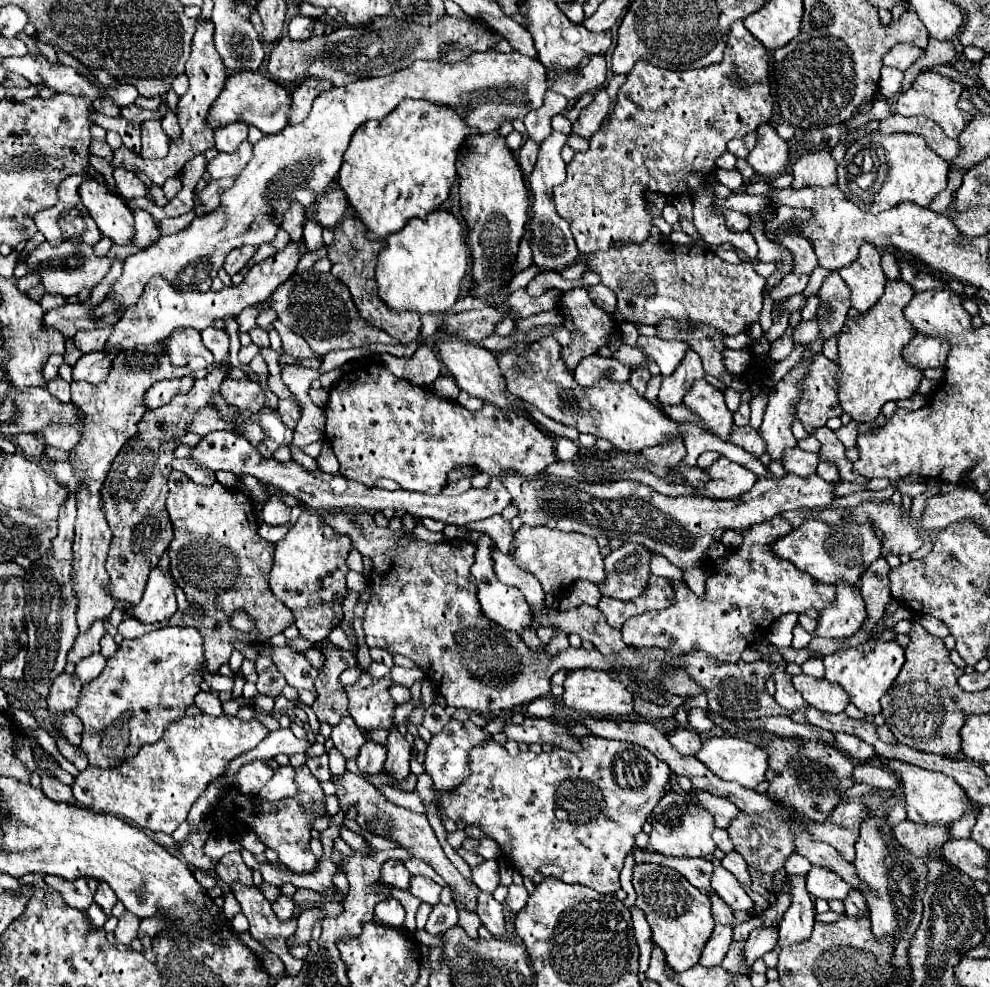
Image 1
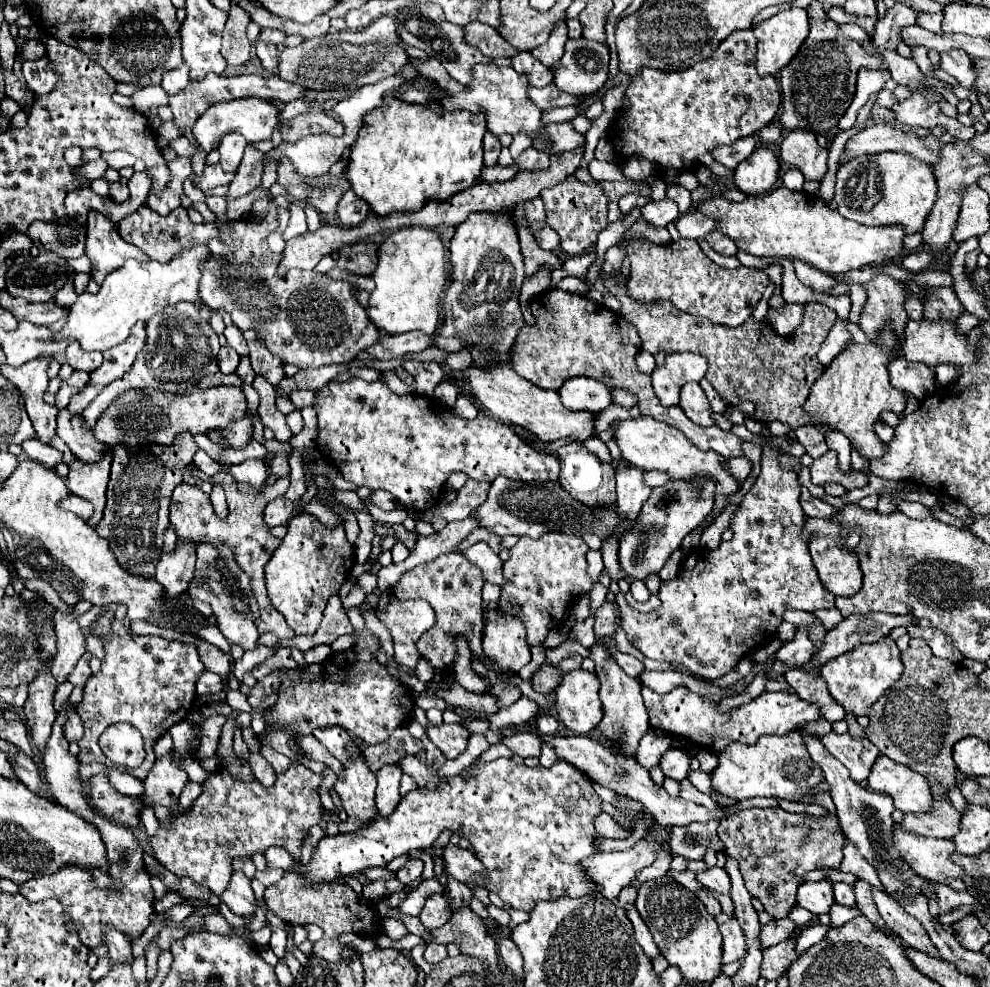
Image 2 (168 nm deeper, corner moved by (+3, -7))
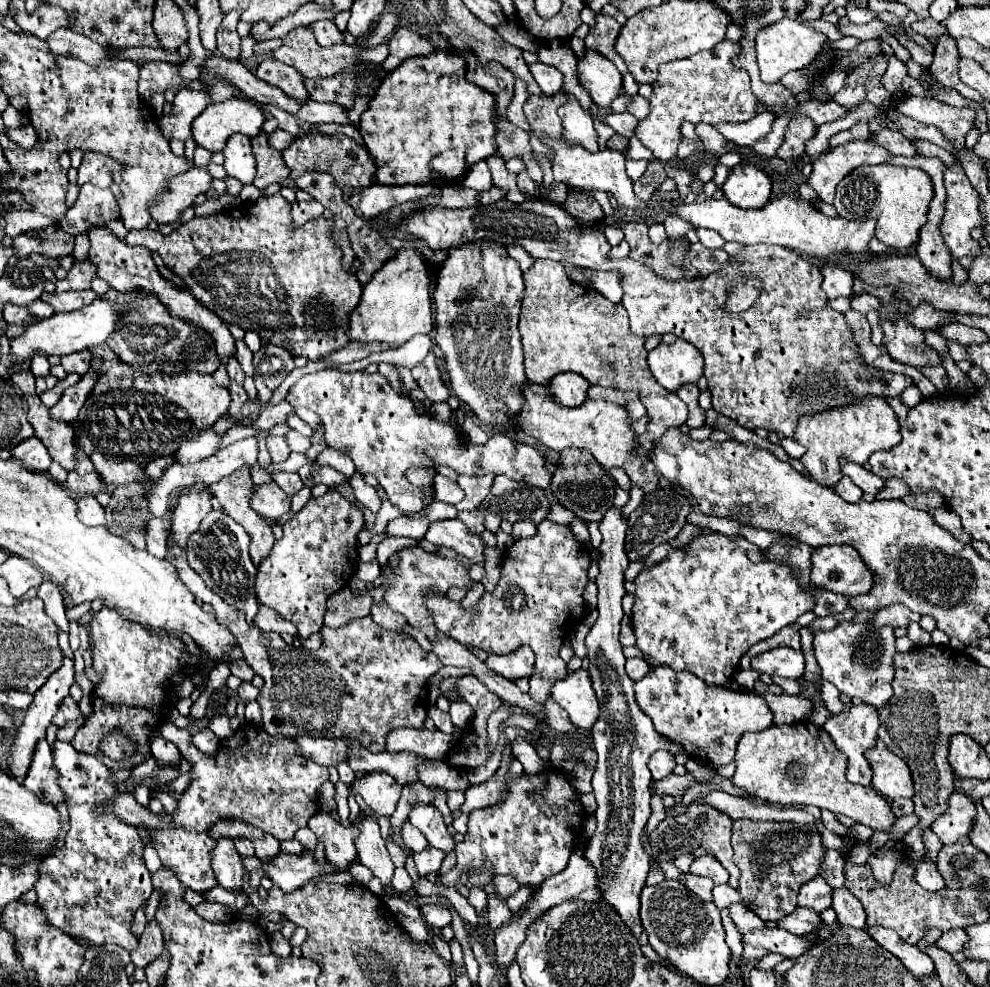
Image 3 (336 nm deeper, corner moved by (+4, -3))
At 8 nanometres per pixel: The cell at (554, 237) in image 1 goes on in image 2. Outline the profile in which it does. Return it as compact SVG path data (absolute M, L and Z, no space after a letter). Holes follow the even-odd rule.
M559 122L559 124L547 124L549 142L555 152L575 150L579 146L585 146L585 136L575 132L571 122Z

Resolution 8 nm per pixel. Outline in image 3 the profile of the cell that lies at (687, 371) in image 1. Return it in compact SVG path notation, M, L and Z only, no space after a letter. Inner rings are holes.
M676 340L674 344L654 348L648 354L648 364L656 382L660 382L666 390L676 392L682 384L698 382L702 376L704 358L690 342Z

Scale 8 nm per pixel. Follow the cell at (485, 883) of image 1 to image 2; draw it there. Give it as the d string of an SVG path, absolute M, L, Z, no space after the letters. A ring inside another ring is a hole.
M447 844L443 848L443 860L447 864L447 872L459 882L471 882L473 878L481 878L485 874L481 862L475 858L473 850L465 850L455 844Z

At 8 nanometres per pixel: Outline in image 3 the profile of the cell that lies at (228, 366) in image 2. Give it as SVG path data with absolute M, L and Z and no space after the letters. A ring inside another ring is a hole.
M232 356L232 358L228 360L228 364L226 364L226 370L228 370L228 376L230 376L232 380L236 380L238 384L242 384L242 380L244 380L244 372L242 372L242 368L240 368L240 362L236 360L236 356Z

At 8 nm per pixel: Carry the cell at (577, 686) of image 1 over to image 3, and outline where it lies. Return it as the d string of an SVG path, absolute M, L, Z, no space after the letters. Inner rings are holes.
M582 668L568 672L566 678L558 680L552 686L552 698L568 712L568 718L576 728L590 730L598 718L598 698L590 676Z

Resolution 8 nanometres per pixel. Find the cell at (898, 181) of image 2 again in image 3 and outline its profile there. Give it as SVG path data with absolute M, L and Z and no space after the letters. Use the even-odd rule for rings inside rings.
M884 162L876 166L858 166L858 170L852 170L838 184L834 206L838 216L846 220L876 220L876 238L886 246L902 250L918 242L918 232L926 224L932 196L932 180L926 172Z

